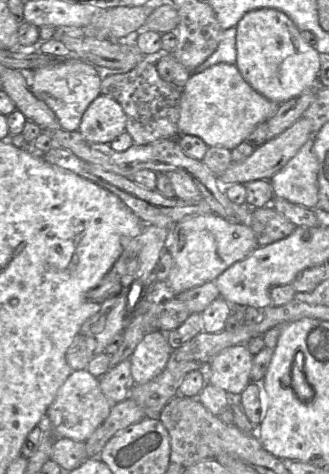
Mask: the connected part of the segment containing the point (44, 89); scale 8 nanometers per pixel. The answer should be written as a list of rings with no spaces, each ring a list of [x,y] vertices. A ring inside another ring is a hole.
[[[63,58],[56,65],[49,65],[35,71],[20,71],[28,78],[28,84],[35,96],[44,101],[55,113],[62,129],[78,131],[83,114],[90,104],[101,95],[102,71],[79,58]]]

